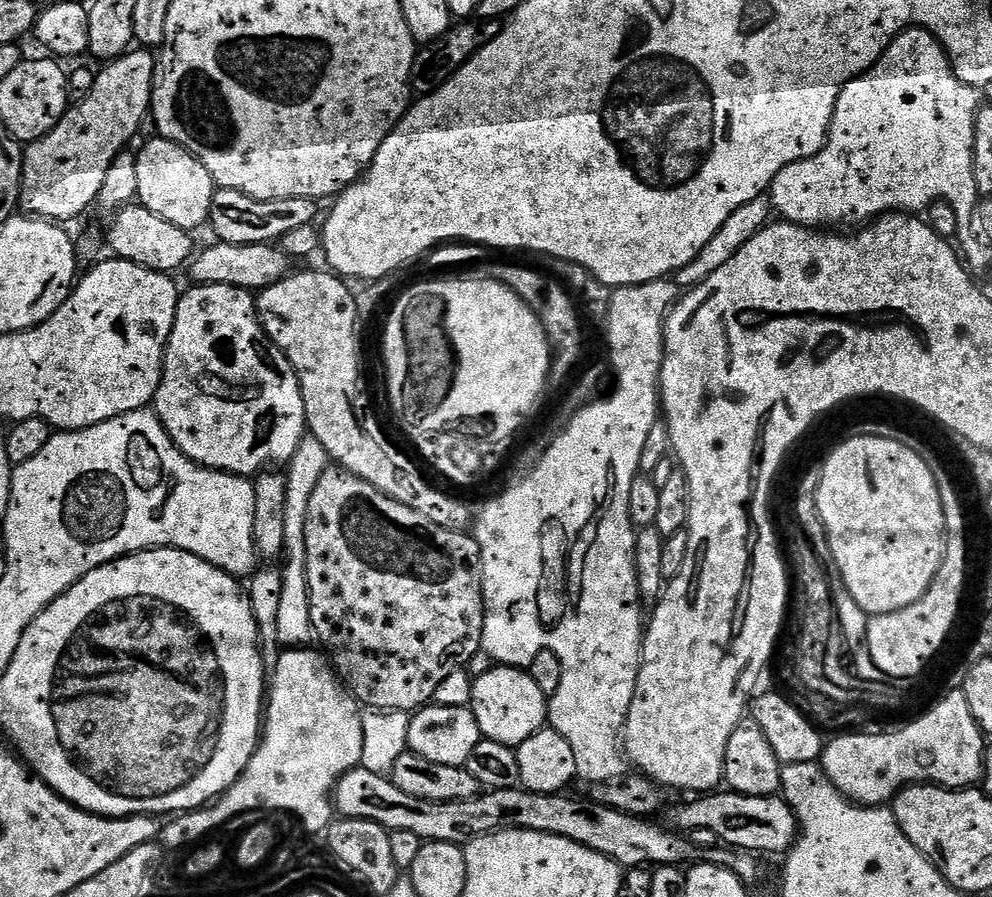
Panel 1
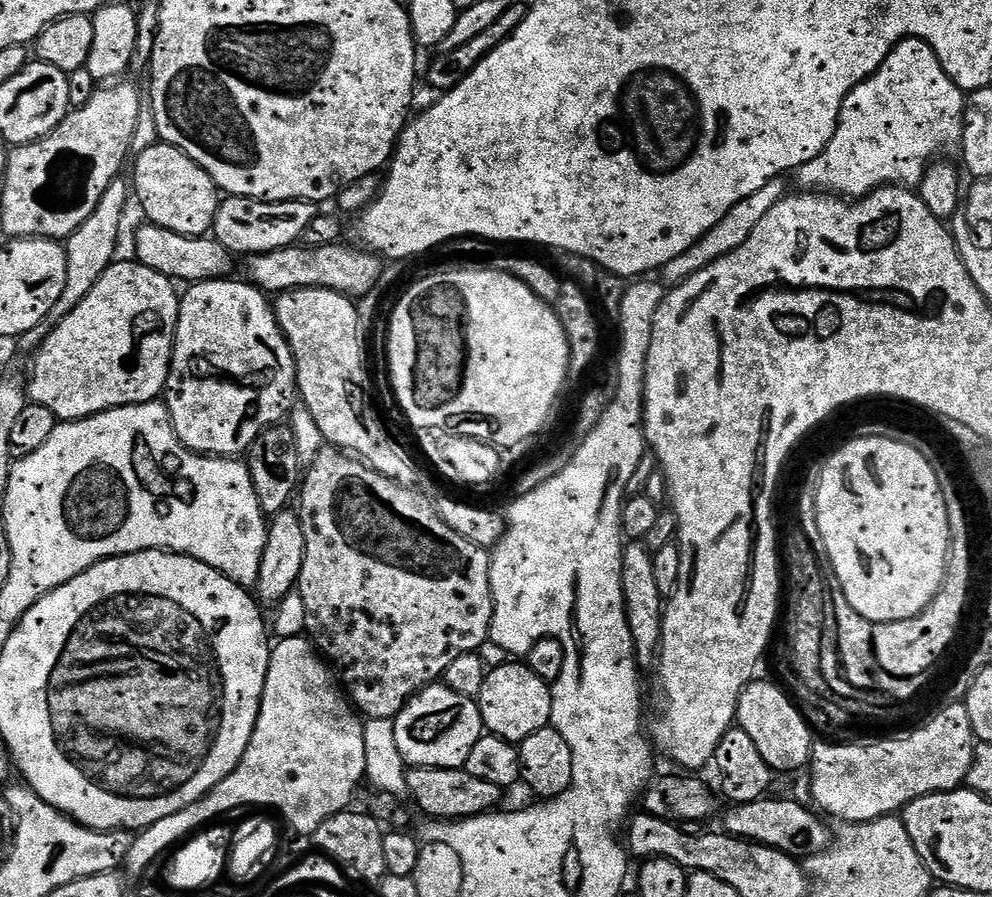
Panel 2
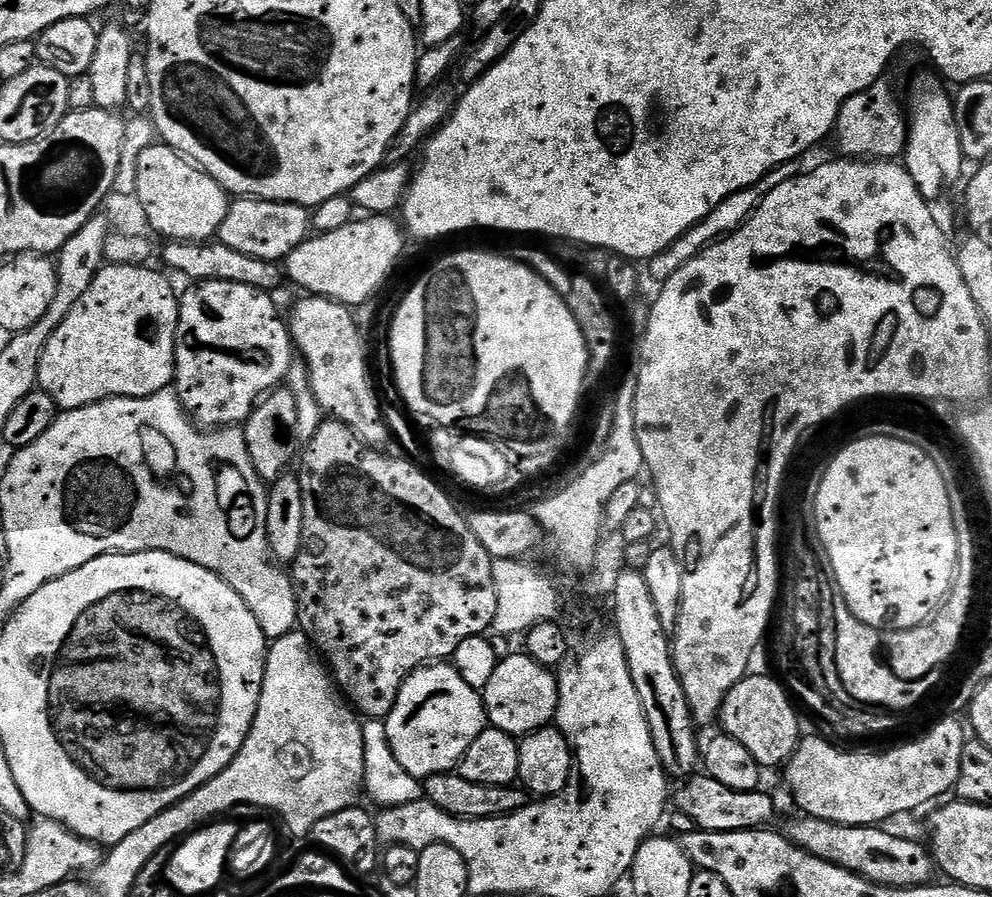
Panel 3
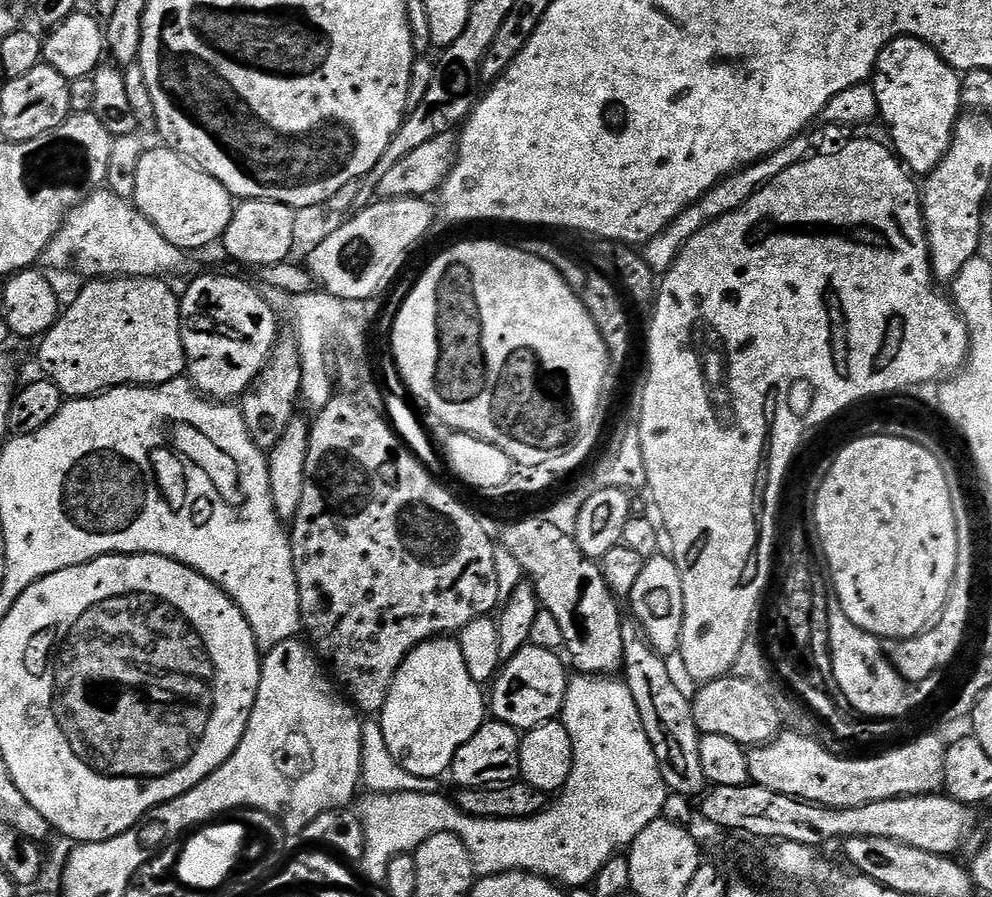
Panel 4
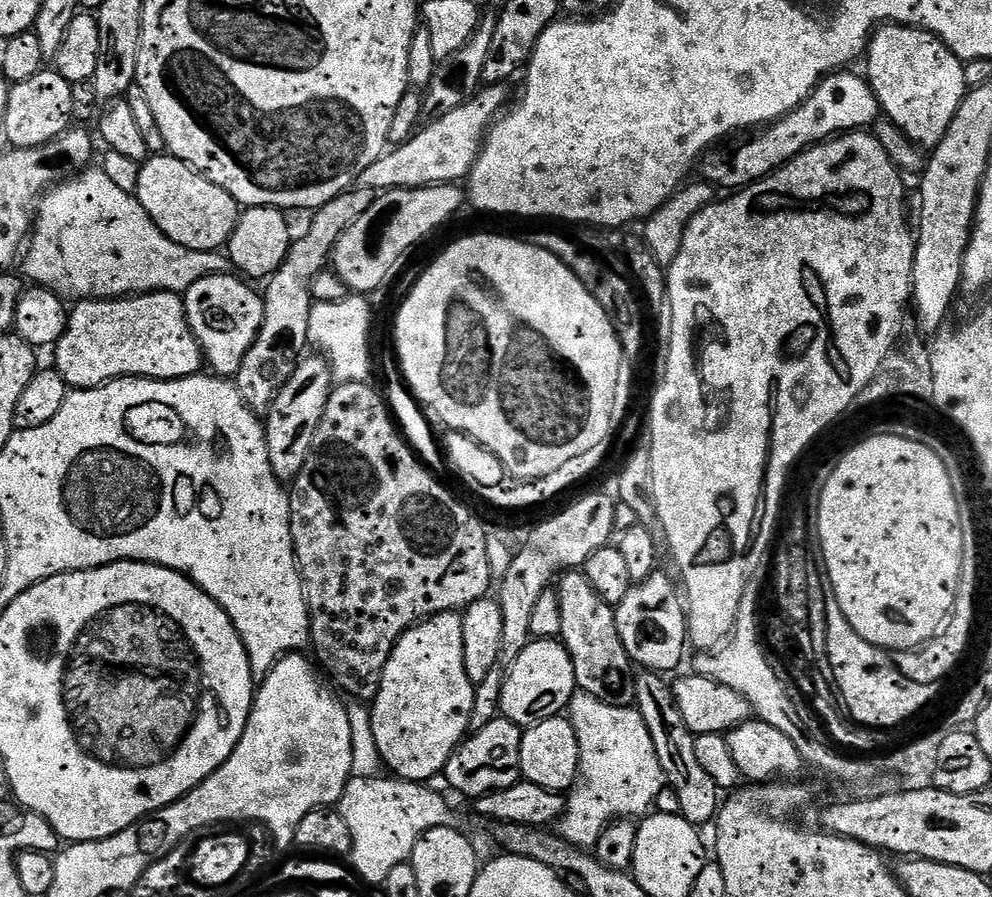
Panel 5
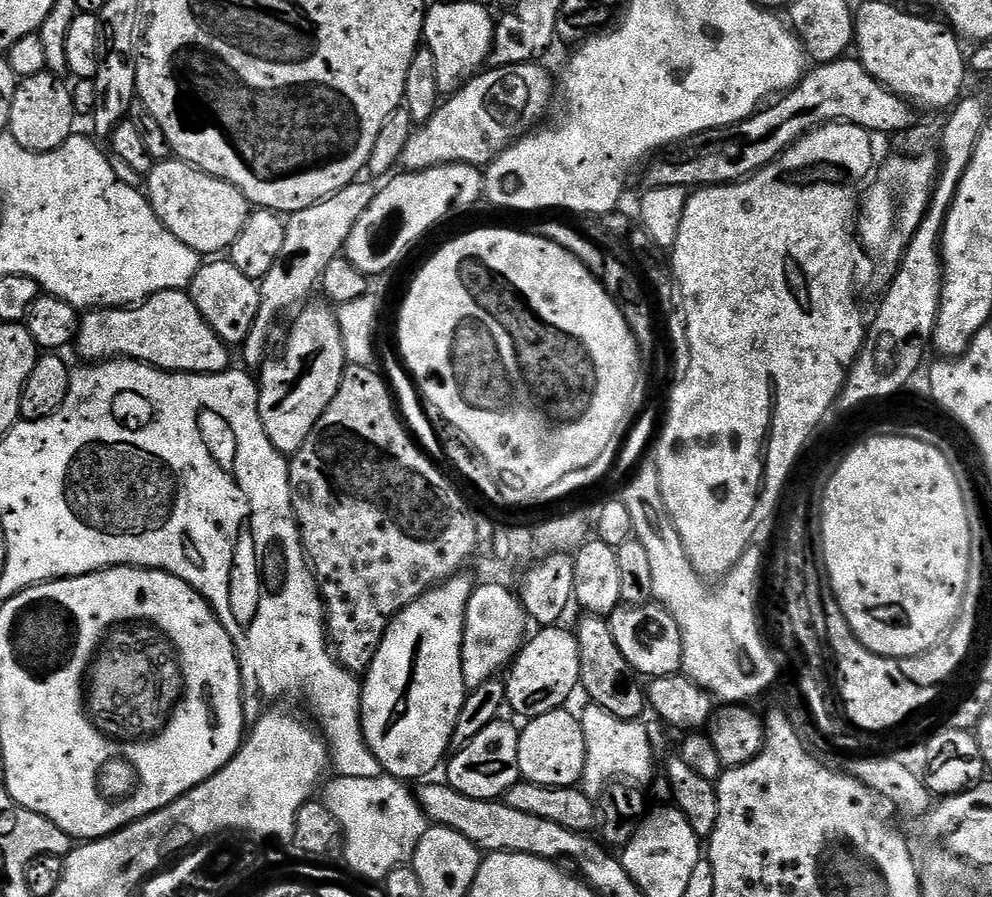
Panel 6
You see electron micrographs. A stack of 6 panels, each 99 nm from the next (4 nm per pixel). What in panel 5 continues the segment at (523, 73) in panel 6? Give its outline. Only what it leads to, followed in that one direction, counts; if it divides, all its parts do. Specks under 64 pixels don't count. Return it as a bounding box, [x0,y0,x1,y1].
[370,83,509,190]

